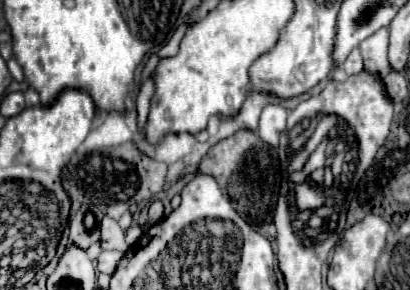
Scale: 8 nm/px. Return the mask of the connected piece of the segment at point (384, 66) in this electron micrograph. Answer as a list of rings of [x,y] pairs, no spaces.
[[[389,28],[377,30],[373,36],[365,38],[359,46],[361,56],[365,60],[365,70],[371,72],[377,78],[385,78],[389,72],[393,72],[389,62]]]

